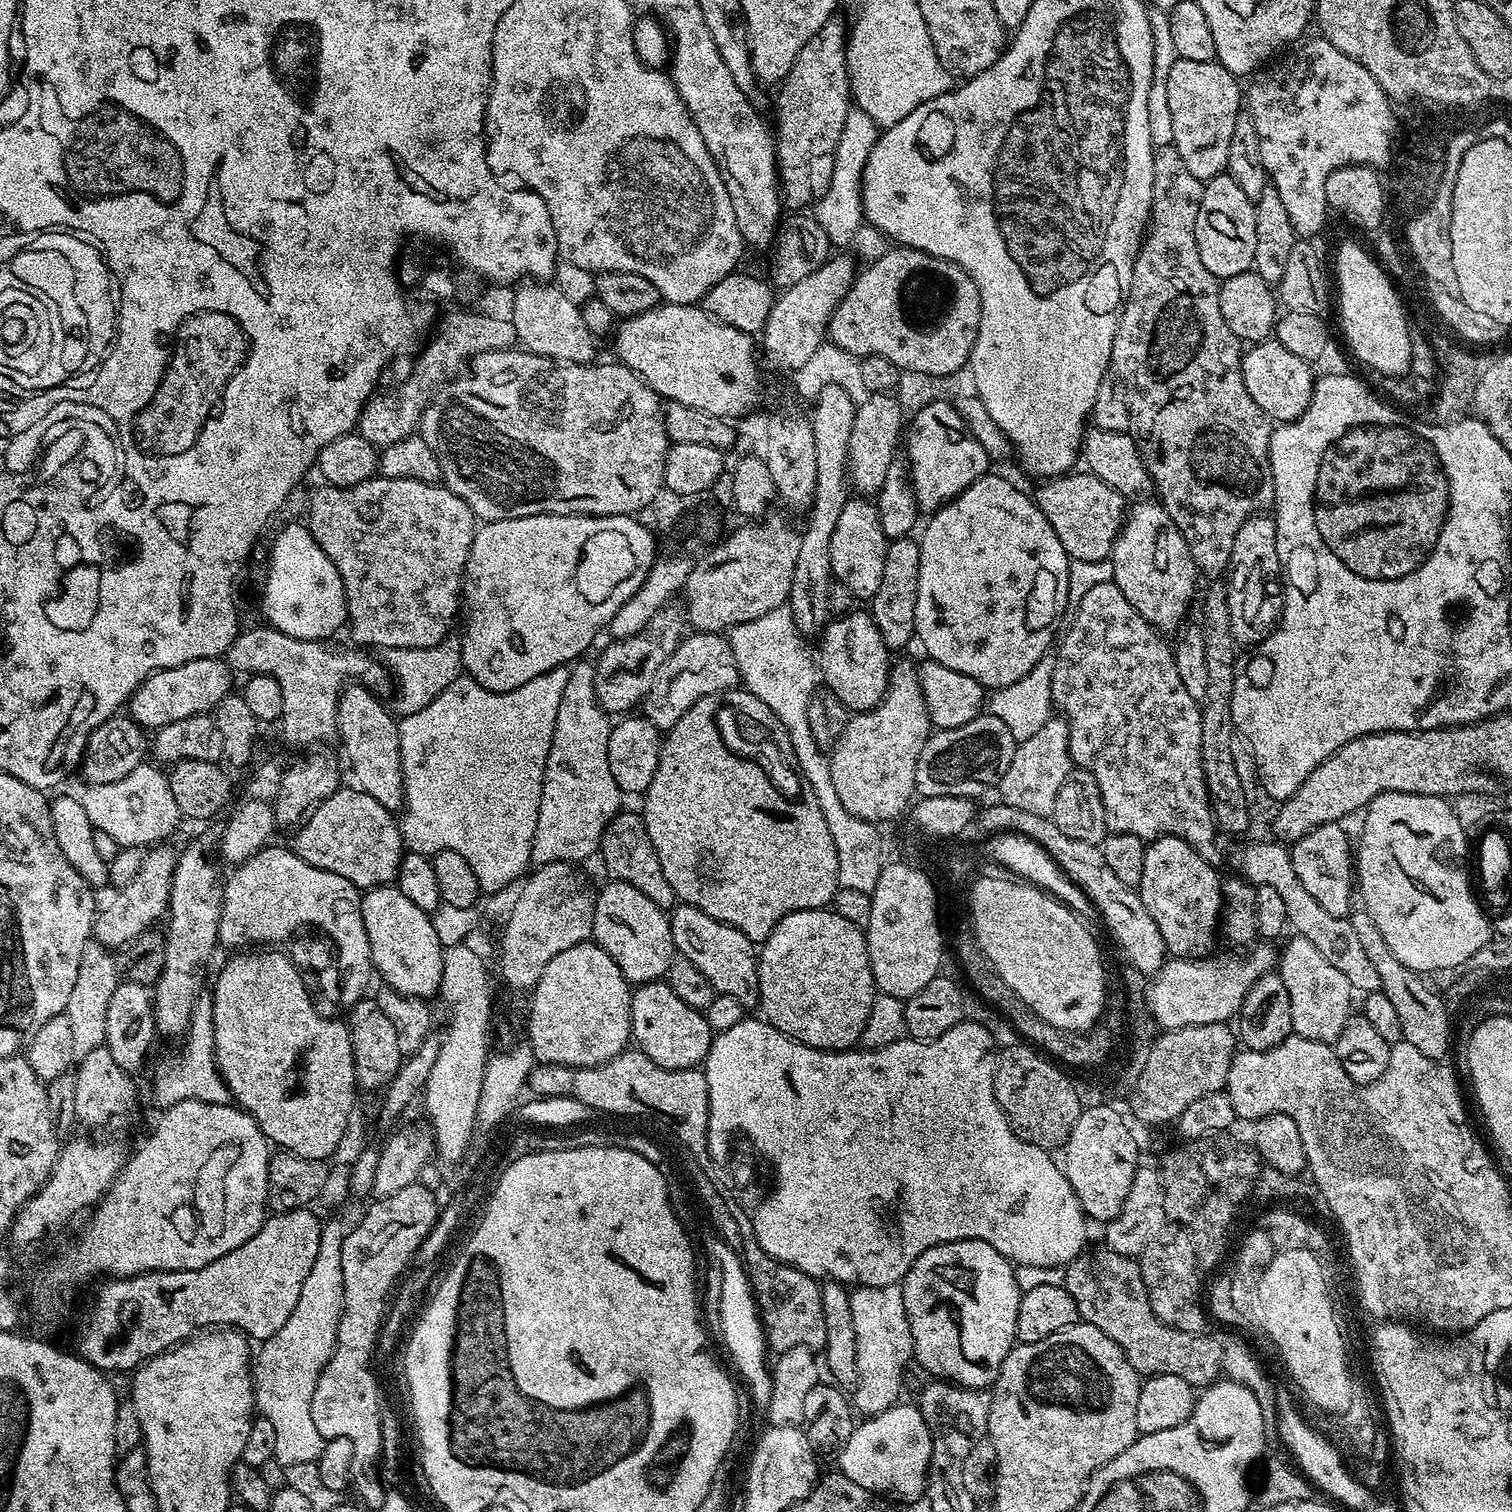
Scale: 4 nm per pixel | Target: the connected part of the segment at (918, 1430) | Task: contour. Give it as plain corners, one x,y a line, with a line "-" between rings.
897,1402
886,1411
860,1421
853,1427
846,1446
839,1450
839,1472
850,1478
850,1482
858,1482
862,1490
870,1490
893,1501
921,1499
928,1487
932,1446
919,1407
915,1403

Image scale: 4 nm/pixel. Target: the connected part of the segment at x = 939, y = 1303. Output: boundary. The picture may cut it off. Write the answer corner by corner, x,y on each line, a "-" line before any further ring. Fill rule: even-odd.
955,1240
954,1242
939,1244
922,1253
914,1262
914,1266
910,1266
910,1270
904,1275
902,1287
904,1289
905,1310
911,1332
913,1357
916,1362
918,1360
919,1364
930,1372
928,1373
929,1375
945,1379
949,1383
960,1384
966,1388
987,1389
995,1383
1006,1354
1017,1343
1016,1323
1018,1322
1018,1302
1020,1301
1022,1284
1016,1281
1015,1271
1017,1272
1017,1269
1012,1261
1007,1260
1002,1254
998,1254
998,1250
994,1250
994,1246
990,1246
990,1242
982,1242
981,1240

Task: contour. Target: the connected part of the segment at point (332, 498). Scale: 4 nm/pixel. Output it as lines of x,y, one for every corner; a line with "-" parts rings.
377,474
349,488
320,486
308,504
306,526
342,578
348,607
346,624
352,627
357,645
372,650
425,648
449,639
448,631
455,620
457,623
462,608
464,571
478,527
476,515
458,494
440,484

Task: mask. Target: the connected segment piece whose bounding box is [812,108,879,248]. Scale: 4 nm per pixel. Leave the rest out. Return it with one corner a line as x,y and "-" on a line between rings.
851,109
848,113
842,138
835,151
834,172
831,174
830,186
826,194
815,203
812,214
819,225
826,231
833,247
848,245
856,236
860,224
863,225
863,188
864,170
869,160
870,150
876,145
879,136
878,125
860,109

